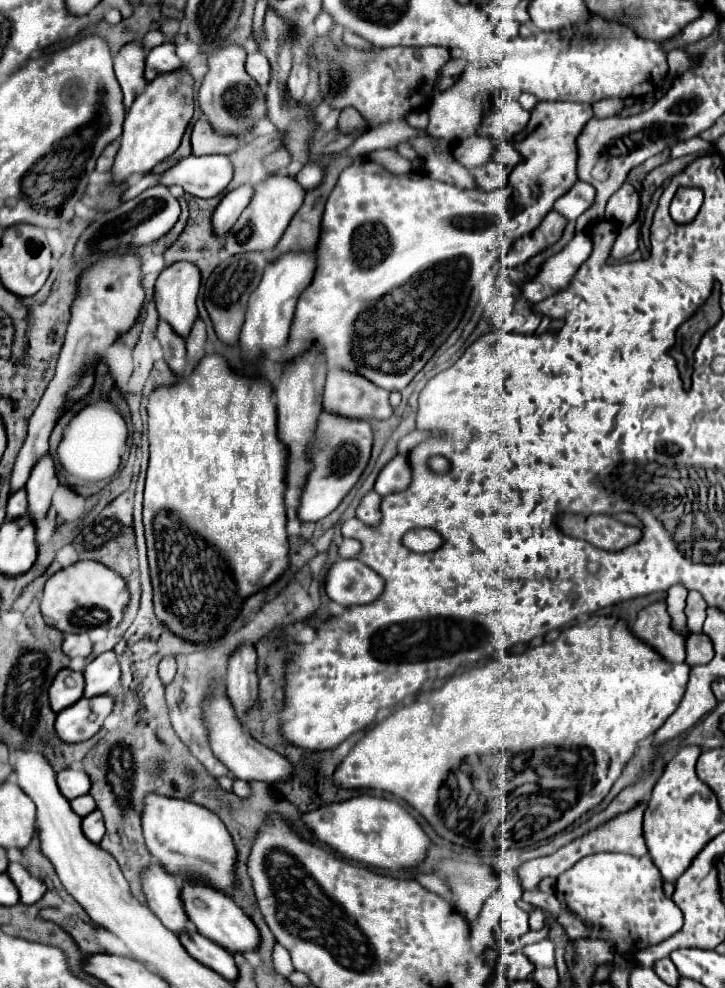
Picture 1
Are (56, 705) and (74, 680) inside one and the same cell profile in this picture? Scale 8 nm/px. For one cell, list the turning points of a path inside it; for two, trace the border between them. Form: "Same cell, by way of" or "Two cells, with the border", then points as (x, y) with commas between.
Same cell, by way of (76, 691)

